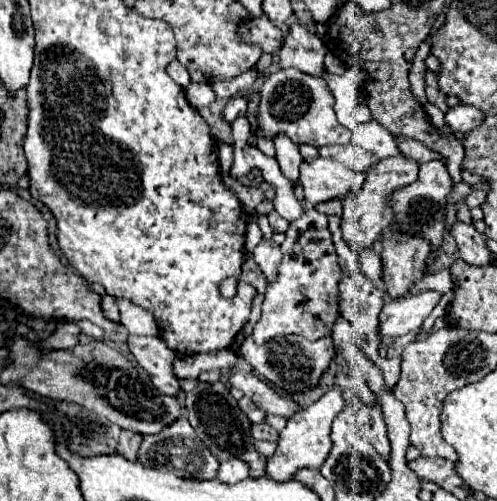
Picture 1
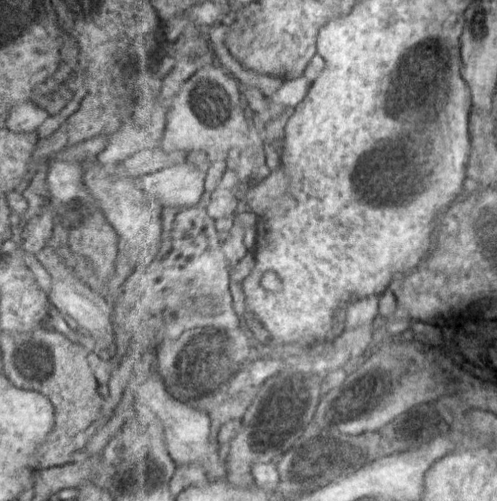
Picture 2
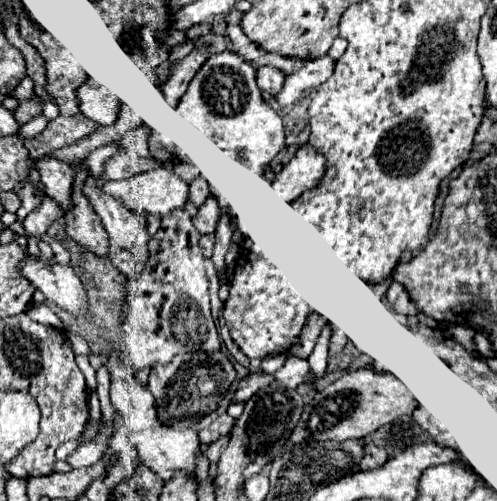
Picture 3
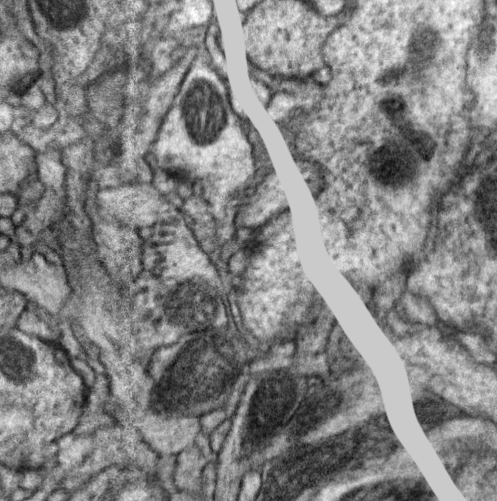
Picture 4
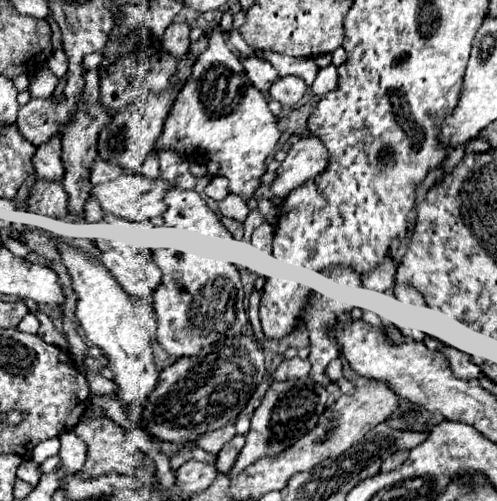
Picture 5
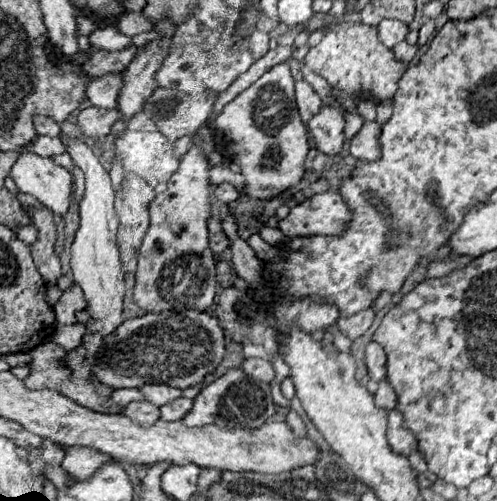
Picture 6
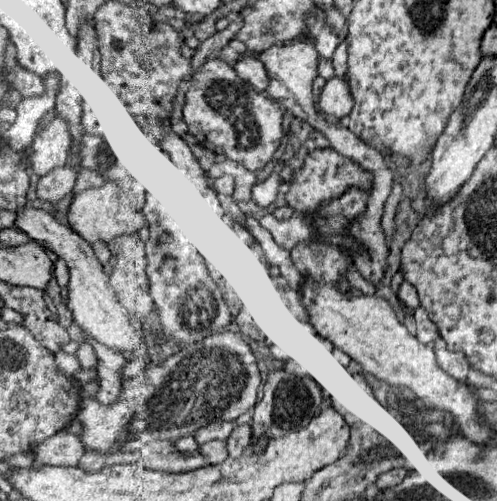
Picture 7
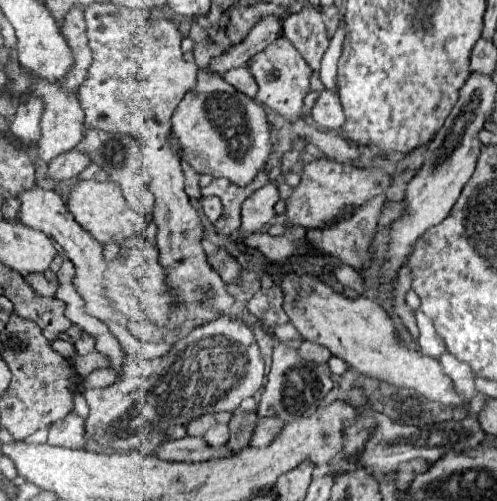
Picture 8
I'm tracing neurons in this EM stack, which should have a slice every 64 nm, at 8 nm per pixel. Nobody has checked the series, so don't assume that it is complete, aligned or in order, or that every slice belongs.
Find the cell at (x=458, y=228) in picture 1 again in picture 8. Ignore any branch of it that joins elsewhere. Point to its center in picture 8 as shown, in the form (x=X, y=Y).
(x=67, y=166)

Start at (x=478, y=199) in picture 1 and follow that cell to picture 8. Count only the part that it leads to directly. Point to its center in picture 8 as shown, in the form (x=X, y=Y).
(x=11, y=206)

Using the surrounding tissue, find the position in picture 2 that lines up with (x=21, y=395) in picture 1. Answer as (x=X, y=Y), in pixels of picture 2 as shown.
(x=474, y=394)

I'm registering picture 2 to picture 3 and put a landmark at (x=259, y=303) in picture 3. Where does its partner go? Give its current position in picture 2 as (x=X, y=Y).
(x=287, y=280)

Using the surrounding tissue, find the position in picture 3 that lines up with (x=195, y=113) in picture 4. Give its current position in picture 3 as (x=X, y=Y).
(x=217, y=93)

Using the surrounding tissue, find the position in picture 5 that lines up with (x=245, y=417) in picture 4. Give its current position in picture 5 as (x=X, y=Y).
(x=260, y=433)

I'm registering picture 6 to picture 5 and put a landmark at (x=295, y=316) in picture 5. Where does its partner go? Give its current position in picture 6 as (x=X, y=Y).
(x=266, y=325)

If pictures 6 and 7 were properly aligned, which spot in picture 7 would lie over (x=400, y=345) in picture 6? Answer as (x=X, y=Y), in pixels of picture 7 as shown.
(x=423, y=278)

